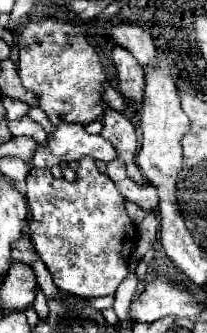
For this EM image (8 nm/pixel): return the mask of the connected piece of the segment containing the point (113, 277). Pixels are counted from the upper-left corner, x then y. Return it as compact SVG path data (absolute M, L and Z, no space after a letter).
M83 158L79 160L77 182L57 180L49 170L33 170L27 176L27 204L29 216L33 222L27 222L27 234L35 246L35 252L47 264L53 282L65 294L73 294L79 298L95 298L115 294L117 286L129 274L131 250L137 242L137 230L125 210L125 198L115 188L113 180L101 174L95 166L95 160Z

